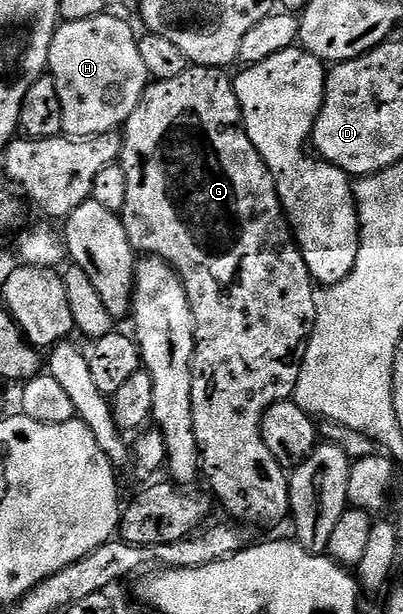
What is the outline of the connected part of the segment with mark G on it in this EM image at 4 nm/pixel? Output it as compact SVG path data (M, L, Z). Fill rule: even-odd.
M188 65L181 76L173 76L173 80L164 82L152 81L147 91L141 96L137 108L133 108L133 116L121 127L123 151L119 153L118 165L125 172L125 208L121 212L125 232L129 236L129 244L140 255L164 258L183 282L187 299L191 302L191 311L195 317L195 355L191 361L191 391L193 392L193 432L197 436L201 474L211 481L210 493L215 493L214 501L227 509L226 517L239 524L252 522L255 526L275 526L278 522L286 523L289 518L289 474L284 466L273 460L273 452L265 448L265 440L261 436L260 424L265 412L274 402L286 402L297 388L299 373L303 367L303 357L307 351L307 341L315 327L315 292L309 268L301 256L299 246L287 225L287 217L283 215L281 200L277 196L277 188L265 160L253 148L253 140L243 127L243 113L237 100L237 92L232 75L223 68L214 66Z

